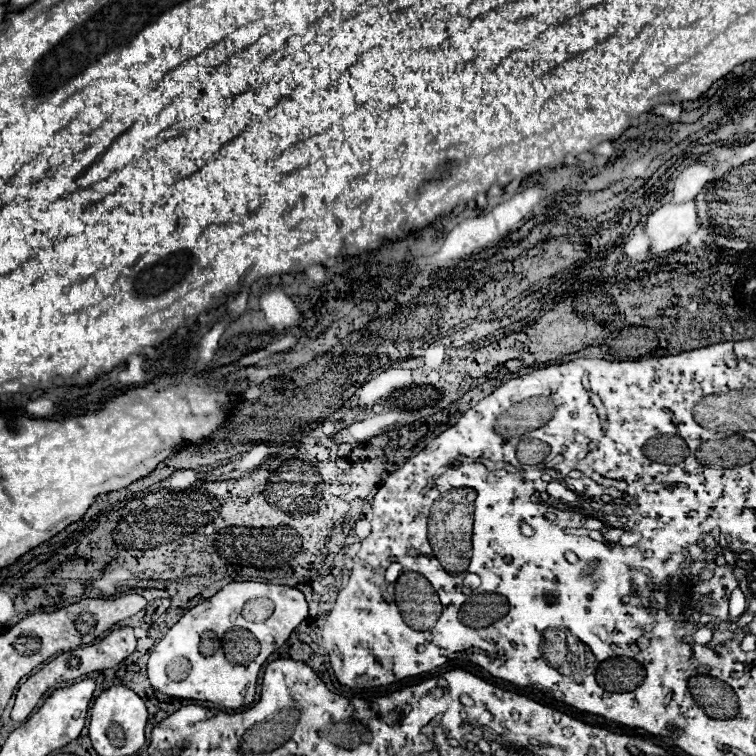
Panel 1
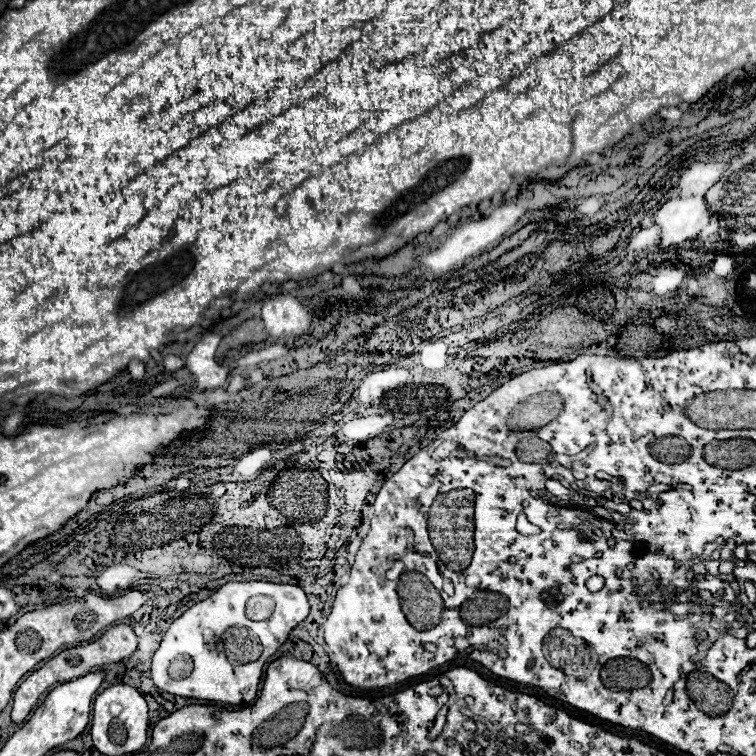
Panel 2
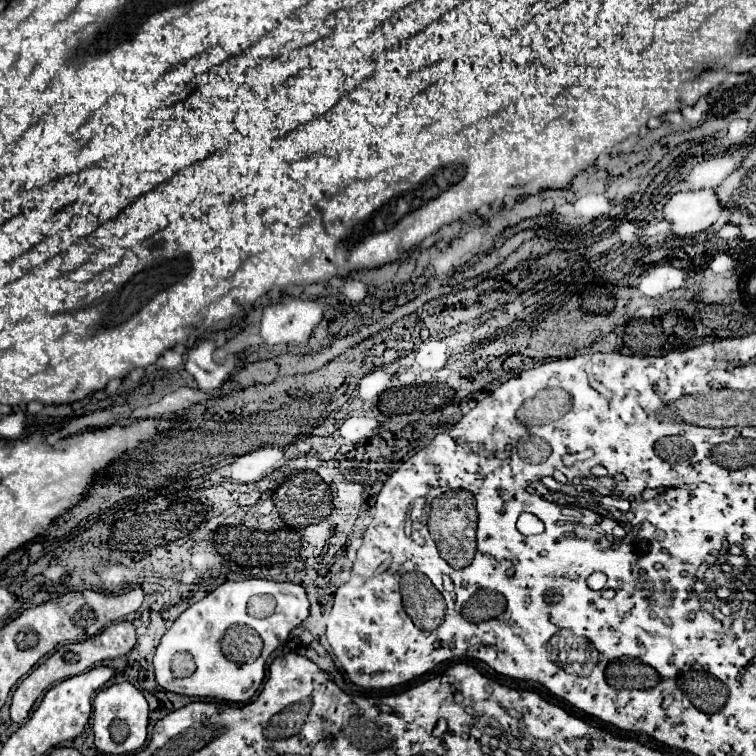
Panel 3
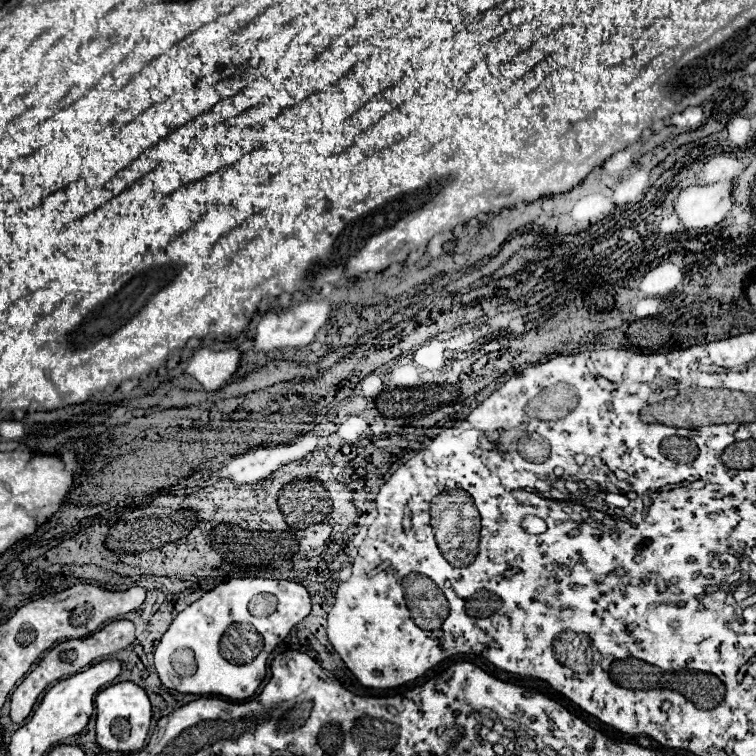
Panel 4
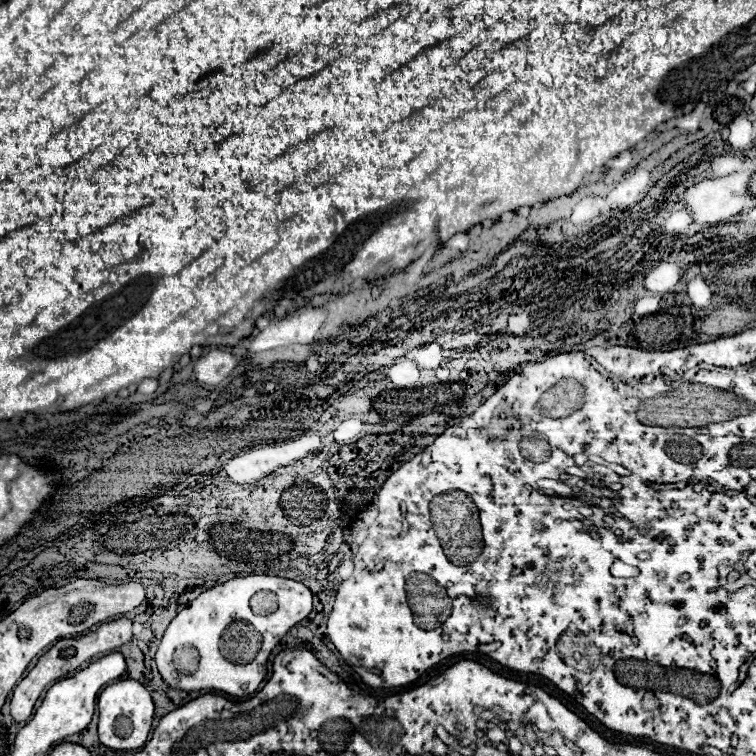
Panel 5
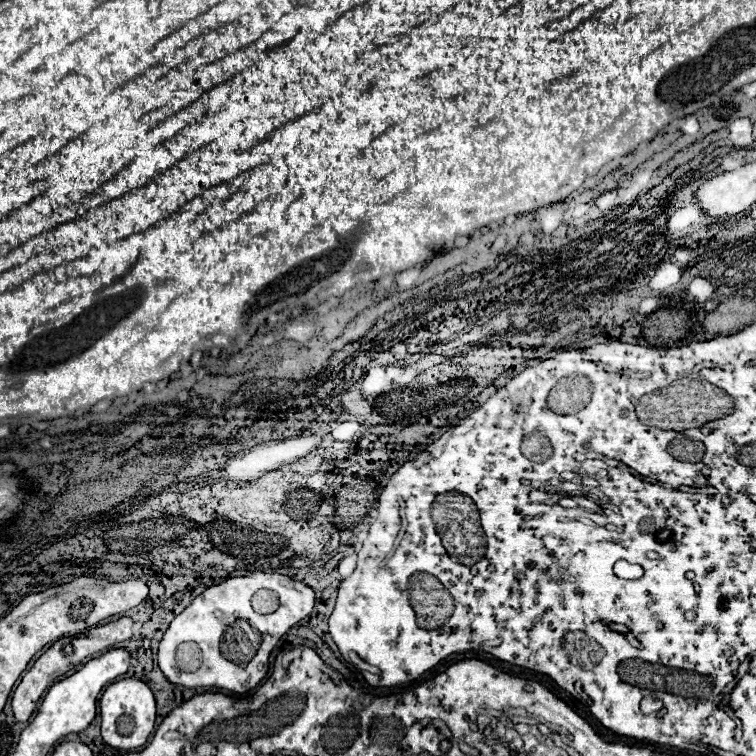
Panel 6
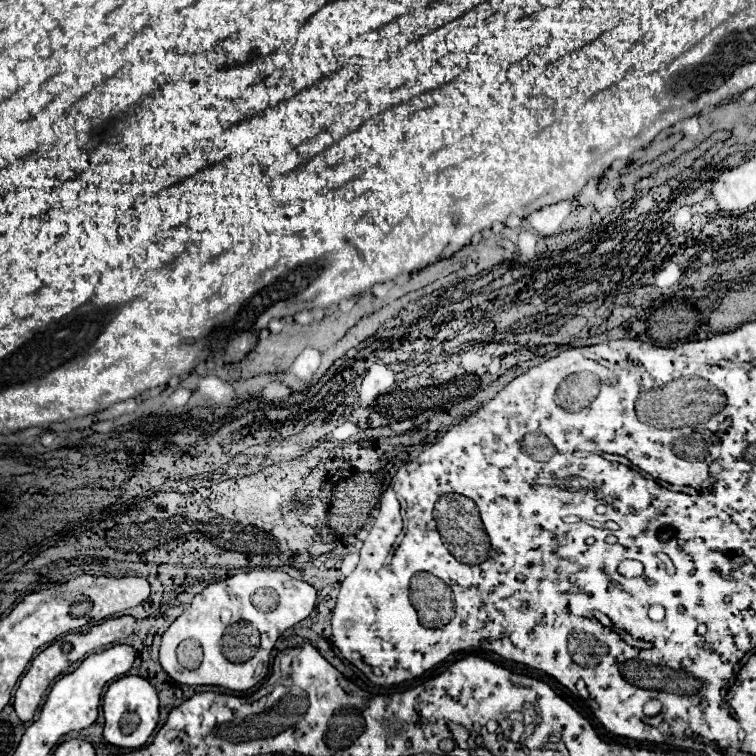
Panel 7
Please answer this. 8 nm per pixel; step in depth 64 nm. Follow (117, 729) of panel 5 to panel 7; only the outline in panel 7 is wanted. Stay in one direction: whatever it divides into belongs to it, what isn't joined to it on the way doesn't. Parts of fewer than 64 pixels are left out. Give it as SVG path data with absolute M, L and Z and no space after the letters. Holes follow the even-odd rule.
M126 676L108 686L102 698L102 712L104 712L104 740L122 746L122 748L136 748L142 746L154 732L158 724L158 694L156 688L140 678L140 676Z

